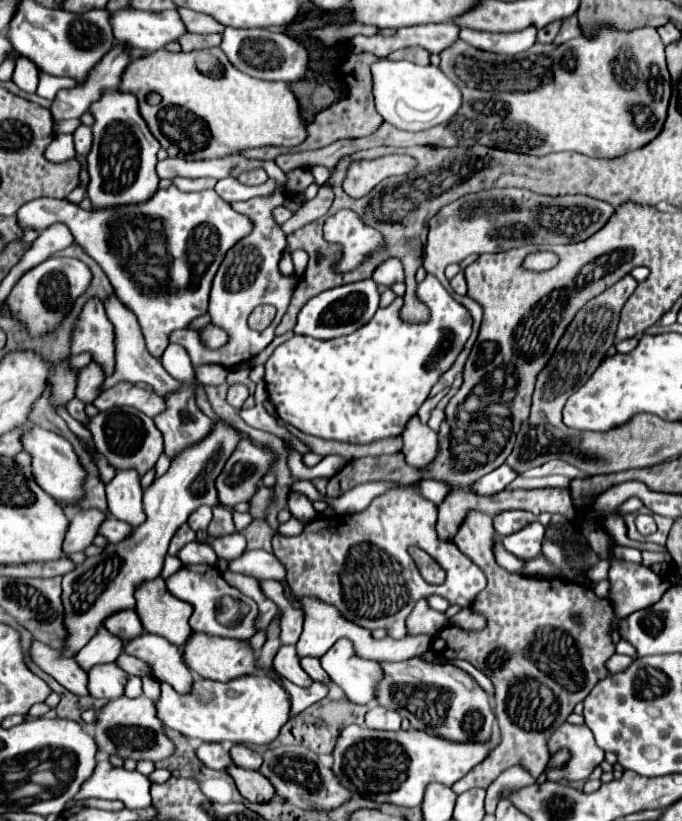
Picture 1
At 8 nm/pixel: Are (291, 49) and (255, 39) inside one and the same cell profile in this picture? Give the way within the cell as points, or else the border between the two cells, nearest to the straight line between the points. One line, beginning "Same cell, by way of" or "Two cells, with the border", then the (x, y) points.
Same cell, by way of (272, 48)

